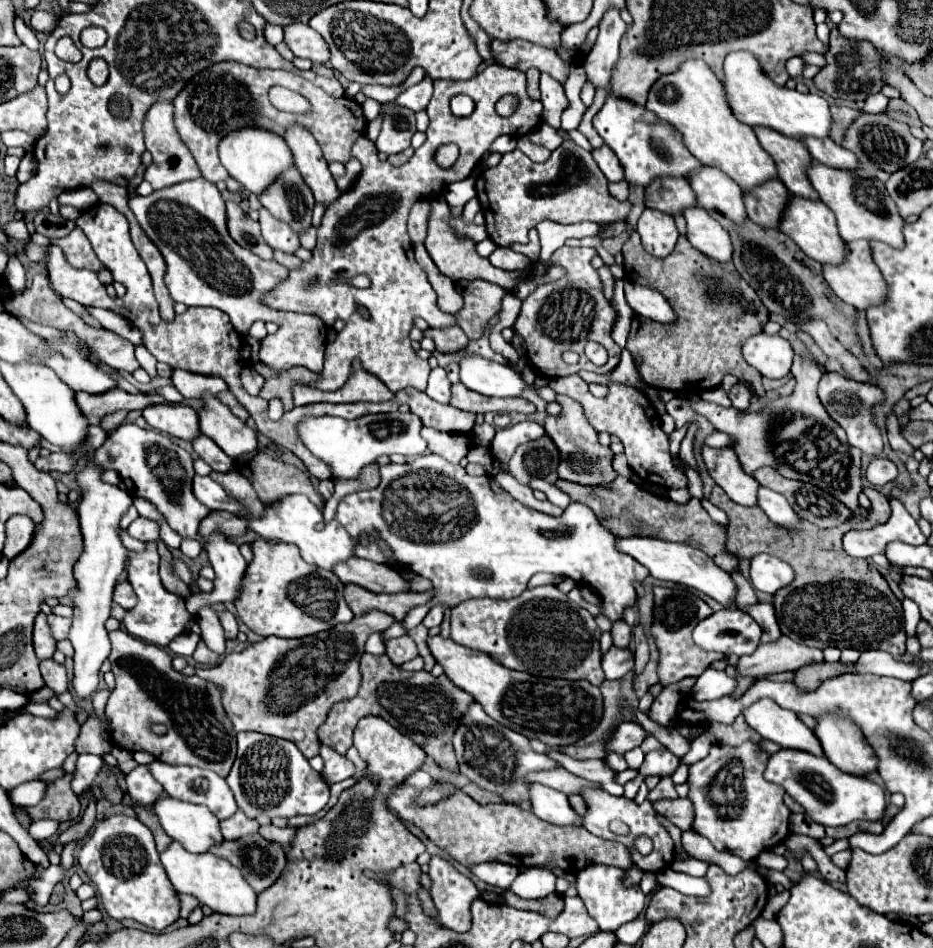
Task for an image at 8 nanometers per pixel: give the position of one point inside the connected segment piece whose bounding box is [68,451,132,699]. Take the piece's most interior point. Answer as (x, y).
(103, 558)

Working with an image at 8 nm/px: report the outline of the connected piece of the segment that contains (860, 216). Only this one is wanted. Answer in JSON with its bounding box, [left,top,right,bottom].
[806,159,904,247]

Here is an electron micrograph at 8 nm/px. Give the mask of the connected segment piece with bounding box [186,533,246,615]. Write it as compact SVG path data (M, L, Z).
M212 533L204 539L204 551L208 553L210 565L216 571L216 589L212 593L194 593L186 599L188 613L196 615L196 611L204 605L216 603L232 603L238 595L246 561L238 551L238 545L232 543L222 533Z

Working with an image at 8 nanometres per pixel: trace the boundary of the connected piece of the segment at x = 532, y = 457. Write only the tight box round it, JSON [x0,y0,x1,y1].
[510,435,558,485]

